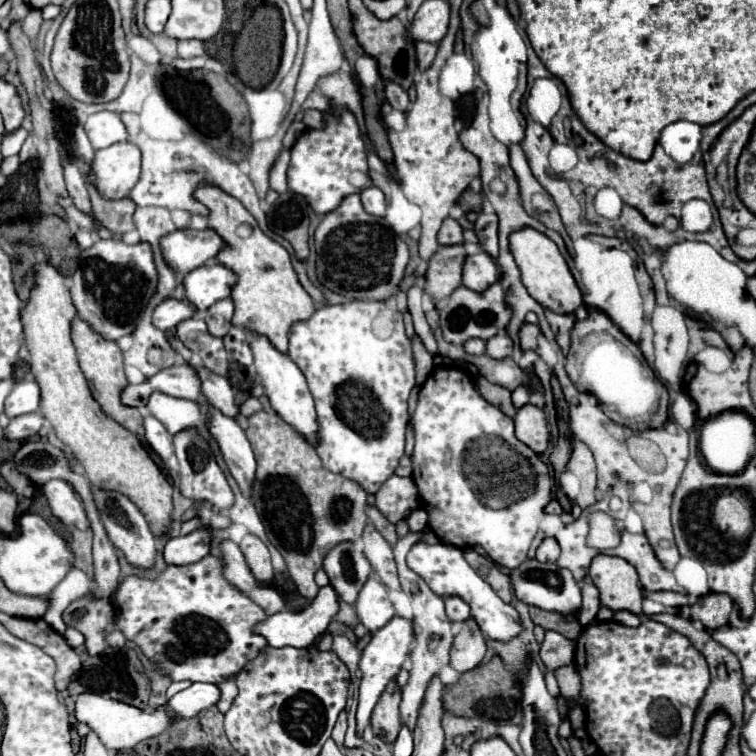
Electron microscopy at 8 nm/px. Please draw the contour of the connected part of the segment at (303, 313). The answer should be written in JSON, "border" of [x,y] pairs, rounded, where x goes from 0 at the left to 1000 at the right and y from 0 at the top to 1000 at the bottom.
{"border":[[[266,245],[258,253],[258,261],[279,279],[276,300],[300,319],[300,327],[290,332],[287,345],[313,361],[313,377],[306,385],[306,396],[311,401],[308,430],[337,443],[351,443],[366,464],[380,467],[385,427],[409,422],[417,414],[417,401],[396,374],[380,329],[353,313],[343,303],[337,287],[311,261],[300,258],[290,247]]]}

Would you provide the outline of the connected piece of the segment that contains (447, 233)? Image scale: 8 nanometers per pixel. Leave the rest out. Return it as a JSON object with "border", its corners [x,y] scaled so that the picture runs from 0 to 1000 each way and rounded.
{"border":[[[591,287],[591,290],[586,292],[586,300],[581,303],[578,316],[581,316],[583,324],[602,324],[602,321],[612,321],[612,303],[610,303],[610,298],[607,298],[602,290]]]}

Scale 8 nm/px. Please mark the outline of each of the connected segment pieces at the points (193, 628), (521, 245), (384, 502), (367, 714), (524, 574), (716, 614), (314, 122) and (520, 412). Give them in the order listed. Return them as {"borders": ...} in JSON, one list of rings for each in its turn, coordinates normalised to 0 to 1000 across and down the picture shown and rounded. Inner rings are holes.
{"borders":[[[[274,734],[261,745],[253,747],[237,747],[237,750],[221,750],[205,769],[184,766],[184,763],[168,763],[163,766],[155,779],[155,806],[157,806],[157,821],[155,829],[163,835],[163,840],[173,848],[179,848],[187,861],[208,877],[210,888],[221,890],[229,901],[255,901],[255,903],[292,903],[300,896],[311,896],[324,877],[337,872],[351,856],[353,845],[348,840],[337,837],[337,827],[353,819],[351,808],[335,798],[327,787],[321,787],[316,779],[311,779],[300,766],[295,763],[295,739]],[[218,853],[231,853],[242,866],[250,869],[242,877],[229,877],[221,869],[216,869]]],[[[694,300],[684,308],[679,308],[673,313],[673,319],[676,319],[676,332],[681,337],[681,345],[689,356],[692,377],[697,380],[700,390],[708,398],[713,398],[721,409],[729,409],[729,411],[742,414],[742,417],[761,417],[763,411],[769,411],[774,406],[771,388],[763,380],[739,327],[724,311],[708,306],[702,300]]],[[[517,628],[504,647],[496,652],[496,671],[509,681],[512,689],[528,692],[554,671],[554,649],[544,631]]],[[[520,816],[509,829],[504,829],[501,835],[493,837],[488,853],[483,856],[478,874],[475,874],[475,885],[480,888],[480,898],[478,898],[478,909],[475,909],[475,938],[472,938],[472,970],[475,972],[480,970],[485,954],[491,951],[491,940],[493,940],[501,919],[507,917],[512,903],[528,890],[536,869],[544,861],[546,845],[549,845],[546,824],[533,816]]],[[[697,739],[676,755],[676,769],[684,792],[694,795],[697,800],[708,800],[718,808],[734,808],[745,816],[763,816],[769,803],[769,776],[753,753],[742,753],[737,745],[713,745],[708,739]]],[[[938,784],[914,800],[914,819],[927,821],[933,832],[951,832],[964,827],[964,813],[972,798],[959,784]]],[[[406,147],[403,149],[403,165],[406,171],[427,171],[427,149],[425,147]]],[[[702,533],[687,538],[681,549],[681,575],[708,599],[718,599],[726,589],[724,546]]]]}

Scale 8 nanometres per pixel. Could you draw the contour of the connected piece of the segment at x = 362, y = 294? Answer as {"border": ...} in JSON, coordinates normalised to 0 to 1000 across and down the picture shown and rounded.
{"border":[[[475,255],[459,258],[459,263],[454,263],[454,269],[443,279],[438,279],[427,287],[427,292],[422,295],[422,300],[417,306],[417,329],[419,329],[419,366],[427,380],[433,380],[459,396],[480,396],[480,398],[509,398],[509,396],[525,390],[530,414],[538,414],[538,393],[536,393],[536,388],[530,388],[525,382],[525,377],[533,369],[533,356],[541,345],[538,324],[530,319],[530,313],[525,308],[517,306],[517,300],[509,290],[488,284],[480,276]]]}

